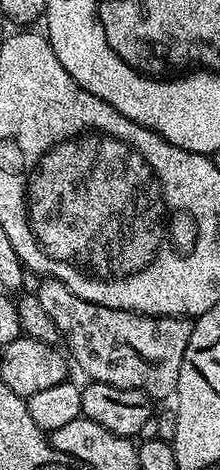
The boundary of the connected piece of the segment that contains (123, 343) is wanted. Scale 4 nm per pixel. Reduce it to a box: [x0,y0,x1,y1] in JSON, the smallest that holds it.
[34,277,193,401]

